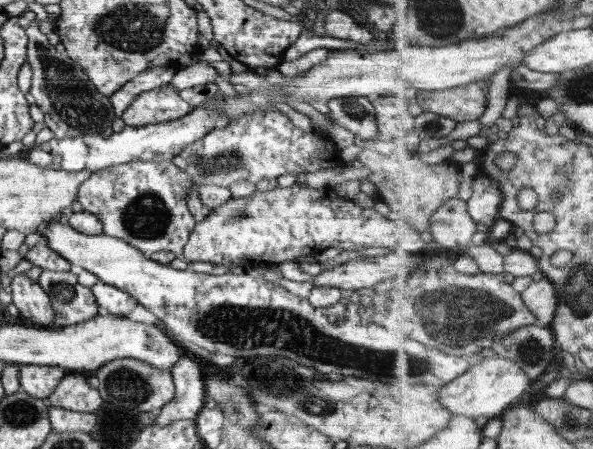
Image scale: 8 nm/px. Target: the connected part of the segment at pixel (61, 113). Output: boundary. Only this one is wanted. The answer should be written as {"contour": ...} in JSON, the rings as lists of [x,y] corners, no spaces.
{"contour":[[[35,17],[26,28],[27,62],[18,72],[17,85],[22,93],[31,92],[36,106],[44,112],[46,127],[56,138],[79,137],[87,134],[100,135],[112,126],[117,114],[109,97],[104,96],[86,76],[82,68],[67,56],[62,56],[48,43],[48,37],[38,29],[40,20]]]}

